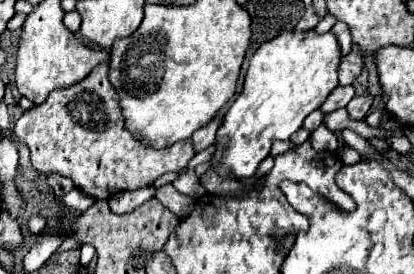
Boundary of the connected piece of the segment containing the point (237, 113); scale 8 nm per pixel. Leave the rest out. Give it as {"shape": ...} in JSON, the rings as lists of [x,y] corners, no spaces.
{"shape":[[[283,32],[277,38],[265,42],[251,58],[249,70],[245,76],[243,92],[237,96],[237,100],[227,110],[221,128],[217,130],[215,140],[215,154],[211,158],[211,168],[223,176],[223,178],[251,178],[255,176],[259,164],[269,156],[271,146],[275,140],[287,142],[303,124],[305,116],[309,116],[313,110],[317,110],[329,92],[337,86],[337,66],[341,60],[341,50],[337,44],[337,38],[327,34],[315,34],[309,32]]]}

